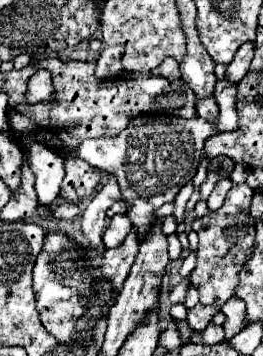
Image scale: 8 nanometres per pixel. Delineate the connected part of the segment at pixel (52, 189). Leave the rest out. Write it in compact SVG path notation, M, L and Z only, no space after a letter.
M33 143L29 151L23 151L25 161L35 173L35 191L41 205L49 205L59 195L61 181L65 177L65 165L57 151L49 151L49 147L41 147L41 143Z

